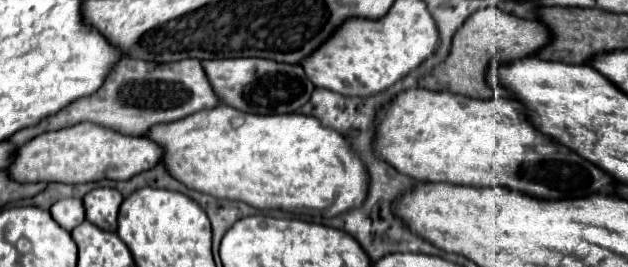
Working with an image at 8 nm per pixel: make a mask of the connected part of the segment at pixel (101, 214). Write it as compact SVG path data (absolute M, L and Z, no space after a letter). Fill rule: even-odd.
M95 188L95 190L91 190L83 198L87 220L93 222L95 226L103 228L103 230L115 232L121 202L123 202L123 196L115 188Z

